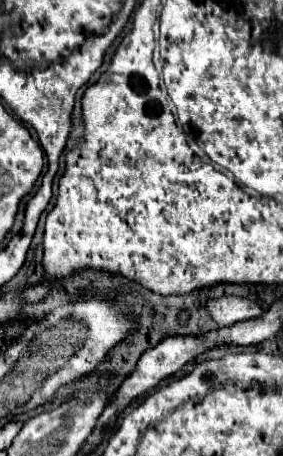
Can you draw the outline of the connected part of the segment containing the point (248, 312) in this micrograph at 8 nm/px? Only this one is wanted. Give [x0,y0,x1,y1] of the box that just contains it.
[206,297,262,327]

